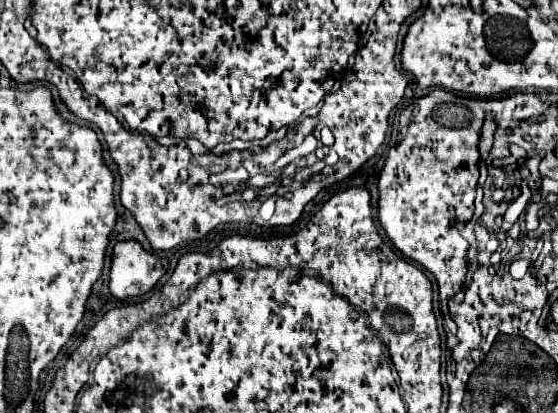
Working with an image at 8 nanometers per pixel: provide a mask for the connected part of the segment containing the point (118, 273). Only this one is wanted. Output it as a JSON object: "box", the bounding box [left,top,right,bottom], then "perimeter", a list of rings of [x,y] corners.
{"box":[110,241,168,299],"perimeter":[[[138,241],[114,245],[110,267],[110,291],[118,299],[146,295],[166,273],[168,259],[148,253]]]}

